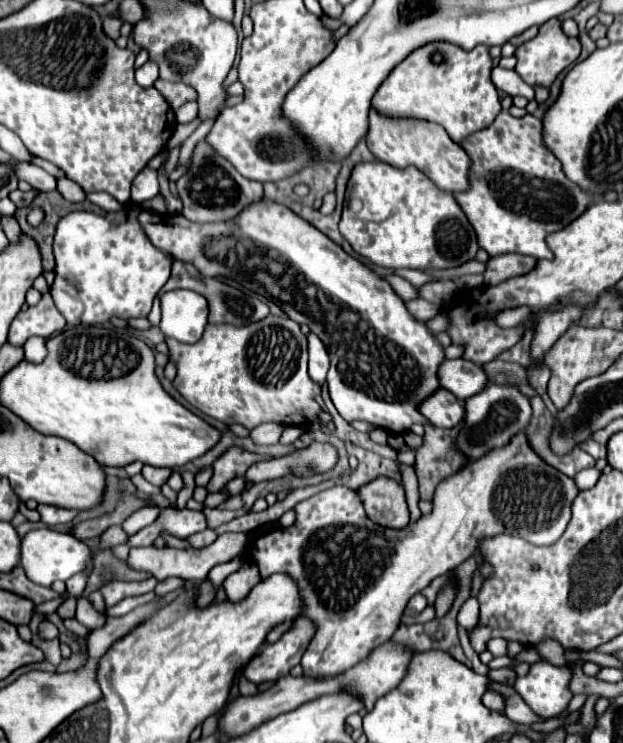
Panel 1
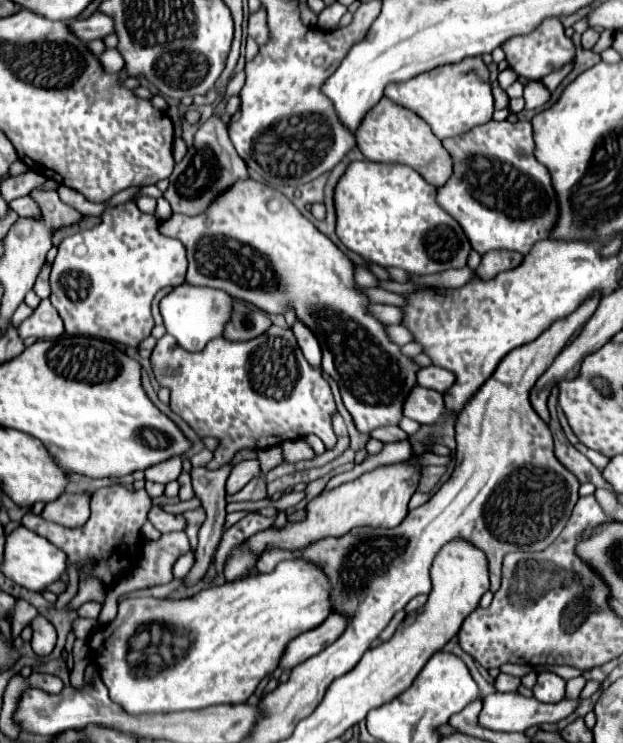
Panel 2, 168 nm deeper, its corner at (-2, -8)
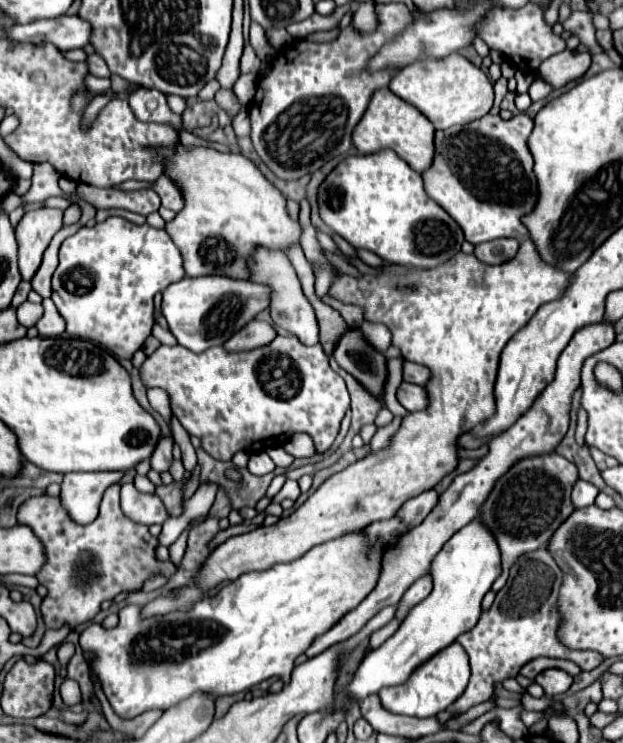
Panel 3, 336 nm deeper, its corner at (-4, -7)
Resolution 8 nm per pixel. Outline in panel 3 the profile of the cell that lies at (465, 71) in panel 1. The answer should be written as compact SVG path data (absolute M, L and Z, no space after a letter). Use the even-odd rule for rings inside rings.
M454 52L444 60L422 60L422 64L408 64L390 80L388 88L408 104L416 106L436 130L446 130L456 124L468 124L490 112L494 90L488 76L470 60Z

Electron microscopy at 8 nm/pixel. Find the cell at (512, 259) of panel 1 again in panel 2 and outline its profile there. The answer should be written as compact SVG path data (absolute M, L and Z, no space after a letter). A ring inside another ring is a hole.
M490 251L486 255L482 255L482 263L476 269L476 275L480 279L492 279L502 271L508 269L516 269L520 263L524 261L524 257L520 253L510 253L510 251Z

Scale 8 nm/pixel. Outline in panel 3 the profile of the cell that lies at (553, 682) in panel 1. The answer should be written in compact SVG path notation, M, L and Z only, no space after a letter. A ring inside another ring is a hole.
M548 668L544 672L540 672L536 676L536 682L544 688L546 696L556 696L556 694L564 694L570 684L572 684L572 676L560 668Z

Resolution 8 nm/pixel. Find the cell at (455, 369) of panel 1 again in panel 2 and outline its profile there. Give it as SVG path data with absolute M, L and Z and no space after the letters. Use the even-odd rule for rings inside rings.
M424 367L420 369L418 373L418 385L420 387L426 387L426 389L434 389L438 393L446 393L452 385L454 385L454 373L452 371L446 371L442 367Z

